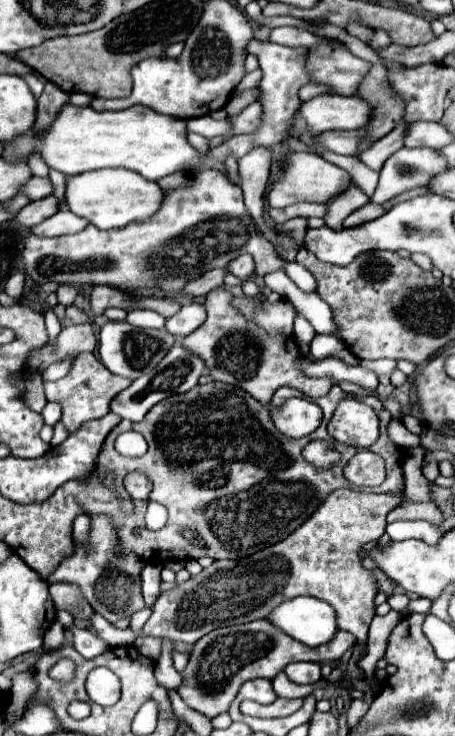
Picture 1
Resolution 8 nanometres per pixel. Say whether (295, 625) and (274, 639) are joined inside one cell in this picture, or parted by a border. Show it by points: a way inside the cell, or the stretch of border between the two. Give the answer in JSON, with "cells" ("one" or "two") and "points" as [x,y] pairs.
{"cells":"two","points":[[267,618],[270,619],[273,625],[287,633],[287,635],[293,636],[293,639],[313,647]]}

